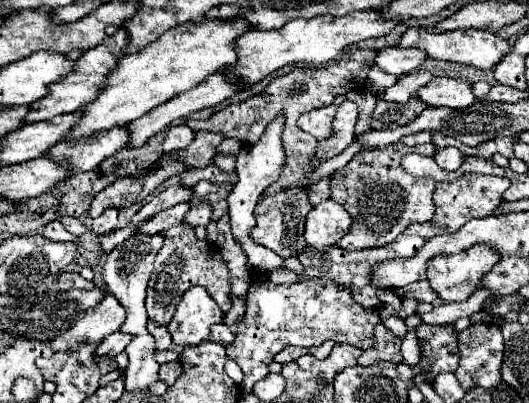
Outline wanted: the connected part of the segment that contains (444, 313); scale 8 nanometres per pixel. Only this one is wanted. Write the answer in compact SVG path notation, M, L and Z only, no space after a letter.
M476 291L468 301L462 303L444 303L434 307L430 313L419 314L424 323L430 325L442 325L442 323L456 323L462 317L472 317L472 313L478 313L482 309L482 301L488 297L488 291Z

